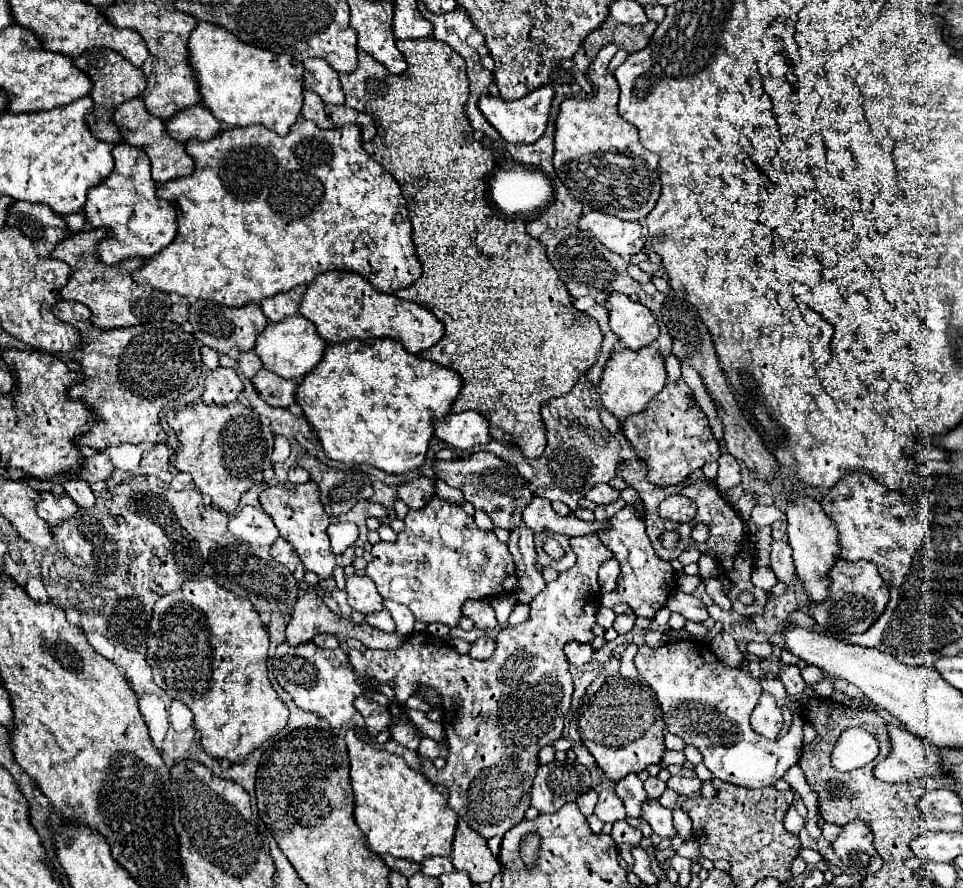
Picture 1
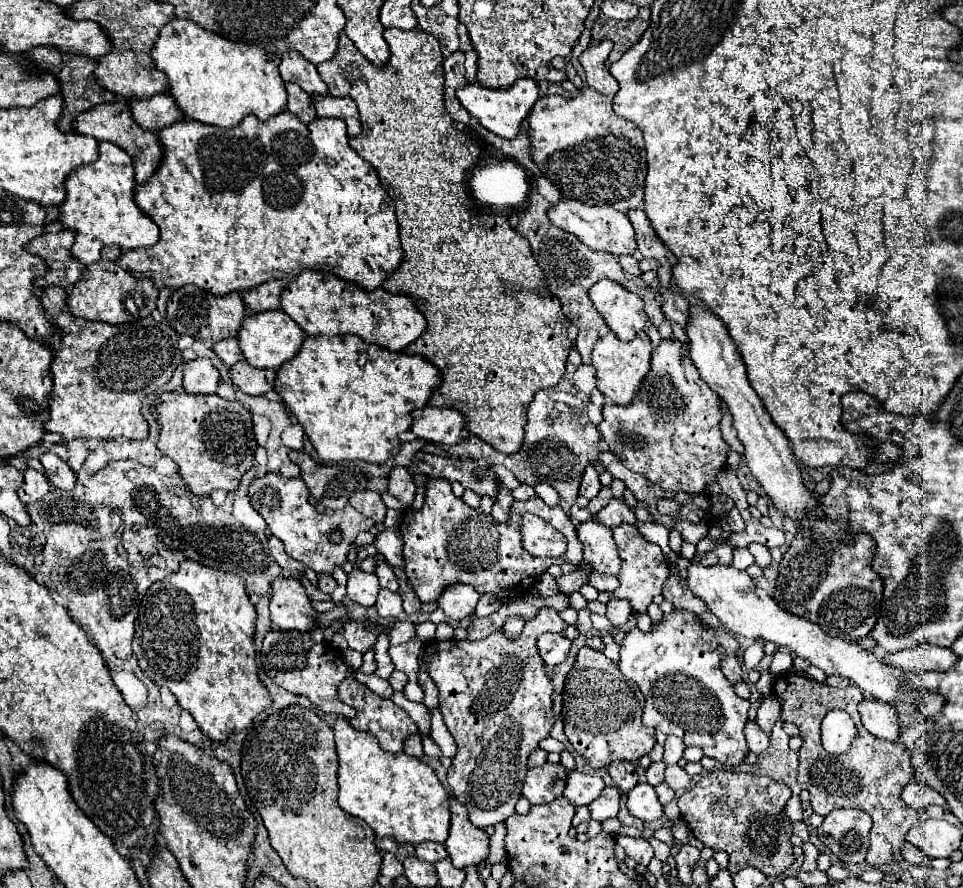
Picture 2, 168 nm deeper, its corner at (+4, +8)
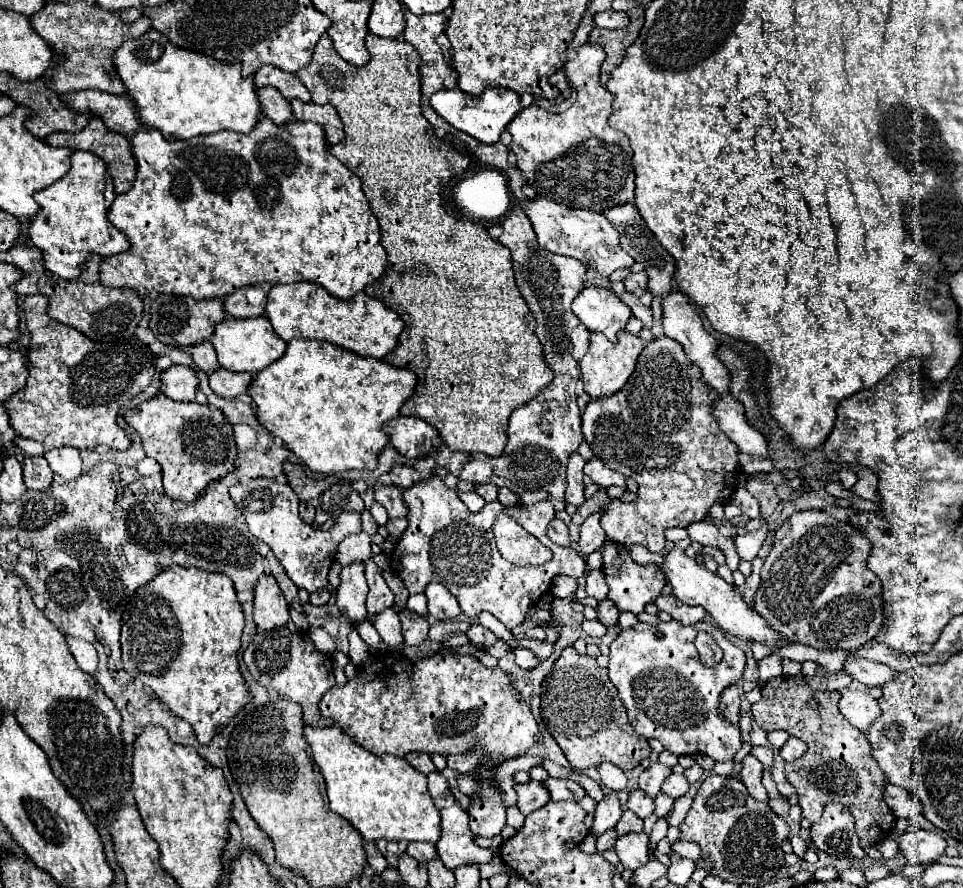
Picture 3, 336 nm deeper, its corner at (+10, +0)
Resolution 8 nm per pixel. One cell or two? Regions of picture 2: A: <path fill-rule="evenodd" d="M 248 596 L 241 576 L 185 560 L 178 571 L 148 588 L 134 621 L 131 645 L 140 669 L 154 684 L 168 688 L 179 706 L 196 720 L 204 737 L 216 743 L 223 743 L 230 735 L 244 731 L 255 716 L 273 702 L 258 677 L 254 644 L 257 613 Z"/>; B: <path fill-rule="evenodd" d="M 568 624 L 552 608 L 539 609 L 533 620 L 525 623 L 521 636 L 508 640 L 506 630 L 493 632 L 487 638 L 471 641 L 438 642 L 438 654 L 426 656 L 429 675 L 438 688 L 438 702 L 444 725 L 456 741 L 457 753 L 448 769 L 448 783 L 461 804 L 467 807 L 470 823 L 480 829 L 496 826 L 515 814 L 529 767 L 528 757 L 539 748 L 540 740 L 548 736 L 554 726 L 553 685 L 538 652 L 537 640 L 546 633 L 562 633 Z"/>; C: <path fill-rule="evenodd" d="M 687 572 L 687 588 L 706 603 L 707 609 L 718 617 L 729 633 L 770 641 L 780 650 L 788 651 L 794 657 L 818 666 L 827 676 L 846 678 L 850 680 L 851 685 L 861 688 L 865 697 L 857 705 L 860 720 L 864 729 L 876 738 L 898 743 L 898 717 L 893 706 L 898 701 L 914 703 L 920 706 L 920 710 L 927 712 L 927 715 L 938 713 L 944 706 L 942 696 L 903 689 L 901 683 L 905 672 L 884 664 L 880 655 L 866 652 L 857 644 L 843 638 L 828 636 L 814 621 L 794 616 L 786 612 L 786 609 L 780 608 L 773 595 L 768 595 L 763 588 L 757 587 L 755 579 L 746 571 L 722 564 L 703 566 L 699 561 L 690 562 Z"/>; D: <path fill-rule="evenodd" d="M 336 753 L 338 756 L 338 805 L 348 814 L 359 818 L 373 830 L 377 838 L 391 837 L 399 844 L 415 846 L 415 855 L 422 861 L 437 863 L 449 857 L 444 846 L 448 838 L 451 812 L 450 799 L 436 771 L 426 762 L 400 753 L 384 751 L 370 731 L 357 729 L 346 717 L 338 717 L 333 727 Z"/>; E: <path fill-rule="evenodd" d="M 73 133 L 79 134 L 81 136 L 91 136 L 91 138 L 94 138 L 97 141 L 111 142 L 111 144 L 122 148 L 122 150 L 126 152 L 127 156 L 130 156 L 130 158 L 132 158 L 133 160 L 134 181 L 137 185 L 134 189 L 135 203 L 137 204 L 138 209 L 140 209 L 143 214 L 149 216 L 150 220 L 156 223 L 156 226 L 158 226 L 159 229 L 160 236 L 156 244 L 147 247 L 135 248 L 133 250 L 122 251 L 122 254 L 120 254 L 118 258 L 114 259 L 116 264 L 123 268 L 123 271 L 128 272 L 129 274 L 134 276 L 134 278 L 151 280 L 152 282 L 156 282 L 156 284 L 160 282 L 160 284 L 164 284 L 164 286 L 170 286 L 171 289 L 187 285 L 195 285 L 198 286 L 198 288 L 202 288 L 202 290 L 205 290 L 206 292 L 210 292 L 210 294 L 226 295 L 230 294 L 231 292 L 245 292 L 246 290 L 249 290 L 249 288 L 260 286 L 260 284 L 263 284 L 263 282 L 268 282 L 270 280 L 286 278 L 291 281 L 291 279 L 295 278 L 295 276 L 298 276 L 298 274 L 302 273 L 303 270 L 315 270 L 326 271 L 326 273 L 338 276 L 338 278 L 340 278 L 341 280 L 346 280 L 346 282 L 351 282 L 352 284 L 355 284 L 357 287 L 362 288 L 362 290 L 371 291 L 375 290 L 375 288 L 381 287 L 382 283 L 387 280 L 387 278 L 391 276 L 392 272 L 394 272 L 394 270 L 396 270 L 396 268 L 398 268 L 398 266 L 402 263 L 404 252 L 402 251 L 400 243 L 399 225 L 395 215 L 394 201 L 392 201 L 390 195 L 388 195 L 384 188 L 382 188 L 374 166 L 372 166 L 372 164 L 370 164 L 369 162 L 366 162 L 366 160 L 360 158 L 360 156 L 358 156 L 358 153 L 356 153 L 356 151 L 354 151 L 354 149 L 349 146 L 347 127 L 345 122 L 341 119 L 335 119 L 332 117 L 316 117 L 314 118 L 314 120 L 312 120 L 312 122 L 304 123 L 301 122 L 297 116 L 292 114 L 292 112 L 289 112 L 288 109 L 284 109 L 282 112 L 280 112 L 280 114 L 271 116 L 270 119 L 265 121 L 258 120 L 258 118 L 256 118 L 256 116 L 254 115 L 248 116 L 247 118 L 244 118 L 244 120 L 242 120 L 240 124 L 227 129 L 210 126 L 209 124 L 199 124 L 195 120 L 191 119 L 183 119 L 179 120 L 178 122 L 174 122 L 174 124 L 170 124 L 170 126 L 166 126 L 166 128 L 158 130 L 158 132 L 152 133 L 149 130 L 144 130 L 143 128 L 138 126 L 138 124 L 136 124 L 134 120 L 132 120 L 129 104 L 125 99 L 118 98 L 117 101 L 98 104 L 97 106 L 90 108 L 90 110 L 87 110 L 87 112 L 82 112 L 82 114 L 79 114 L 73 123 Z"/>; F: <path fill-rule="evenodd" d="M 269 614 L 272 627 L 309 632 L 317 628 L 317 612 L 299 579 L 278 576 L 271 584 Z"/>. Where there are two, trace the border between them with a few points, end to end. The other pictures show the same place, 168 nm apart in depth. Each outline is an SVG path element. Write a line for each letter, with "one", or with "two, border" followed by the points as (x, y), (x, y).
A: one
B: one
C: two, border (865, 695), (871, 695), (892, 705)
D: two, border (442, 844), (428, 839), (415, 846)
E: two, border (155, 133), (154, 135), (161, 146), (161, 158), (149, 178), (137, 185)
F: one

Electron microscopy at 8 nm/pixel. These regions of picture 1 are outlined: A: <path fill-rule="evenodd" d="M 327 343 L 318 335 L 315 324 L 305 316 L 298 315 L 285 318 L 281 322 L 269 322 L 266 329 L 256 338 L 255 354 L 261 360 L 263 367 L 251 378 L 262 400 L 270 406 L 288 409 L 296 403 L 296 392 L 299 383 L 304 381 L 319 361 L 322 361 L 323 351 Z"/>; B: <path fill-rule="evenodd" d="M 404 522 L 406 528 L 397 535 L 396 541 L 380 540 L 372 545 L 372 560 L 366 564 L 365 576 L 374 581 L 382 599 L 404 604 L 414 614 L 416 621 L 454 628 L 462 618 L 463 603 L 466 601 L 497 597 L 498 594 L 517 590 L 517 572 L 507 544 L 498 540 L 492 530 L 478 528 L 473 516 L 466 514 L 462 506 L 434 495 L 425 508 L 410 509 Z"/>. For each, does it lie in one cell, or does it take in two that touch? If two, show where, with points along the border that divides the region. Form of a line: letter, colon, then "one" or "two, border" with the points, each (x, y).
A: two, border (263, 367), (282, 377), (293, 379), (298, 383)
B: one

